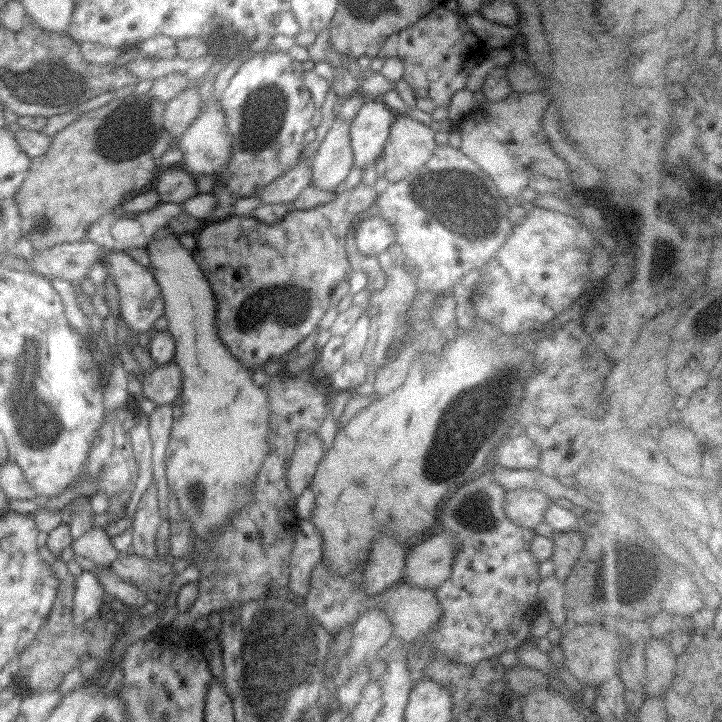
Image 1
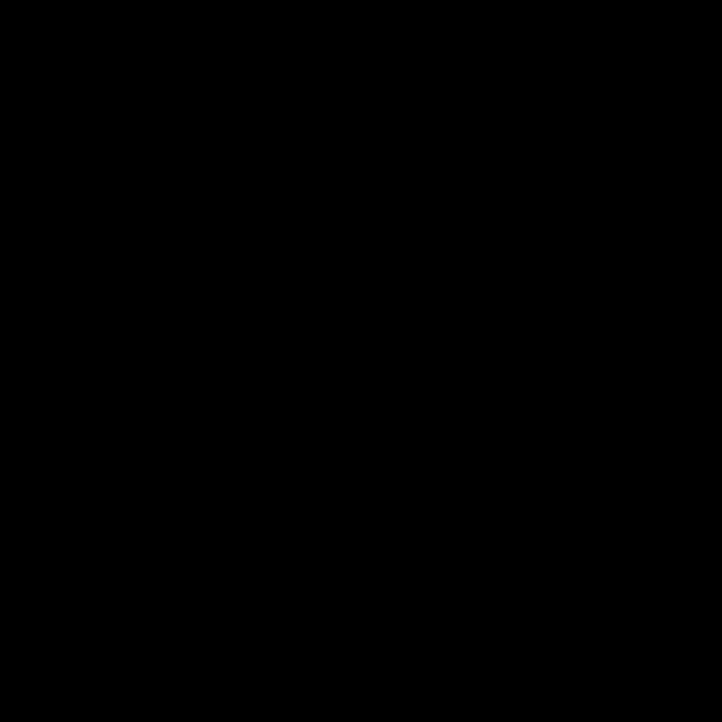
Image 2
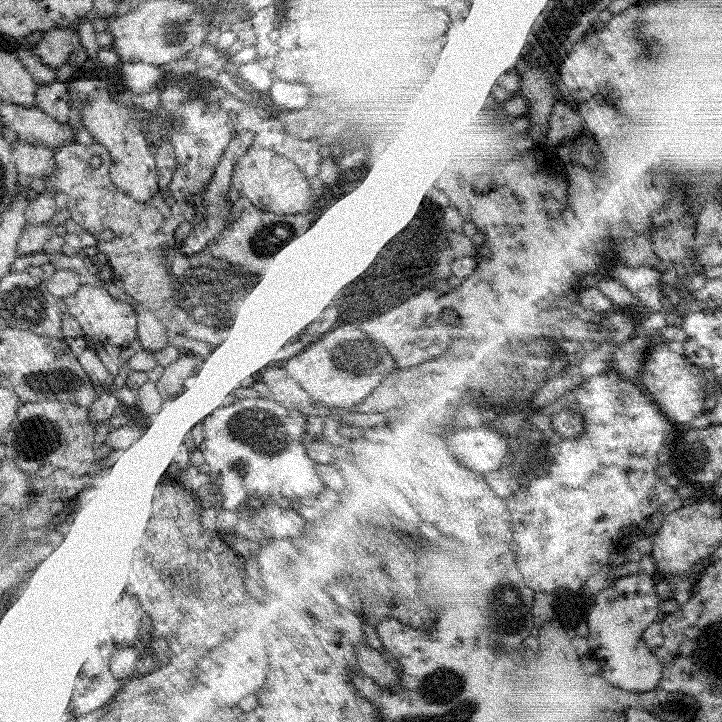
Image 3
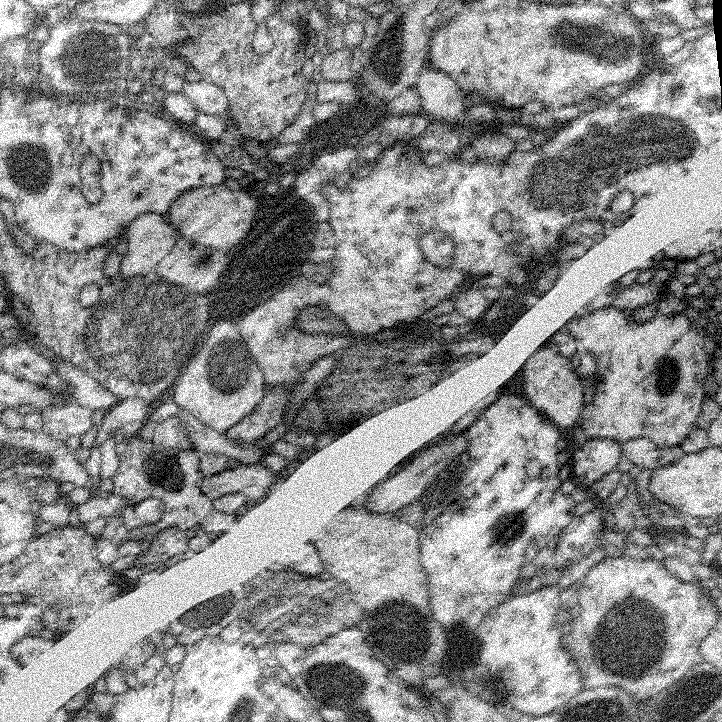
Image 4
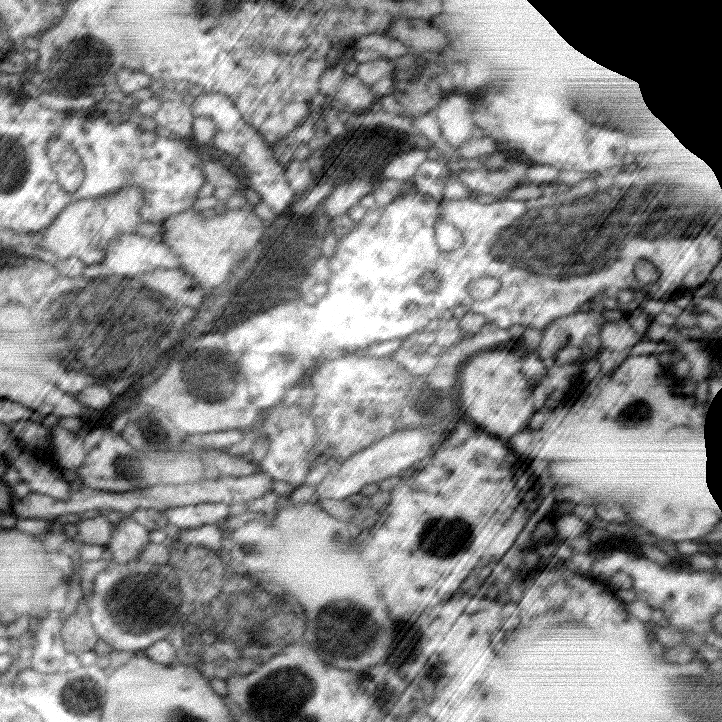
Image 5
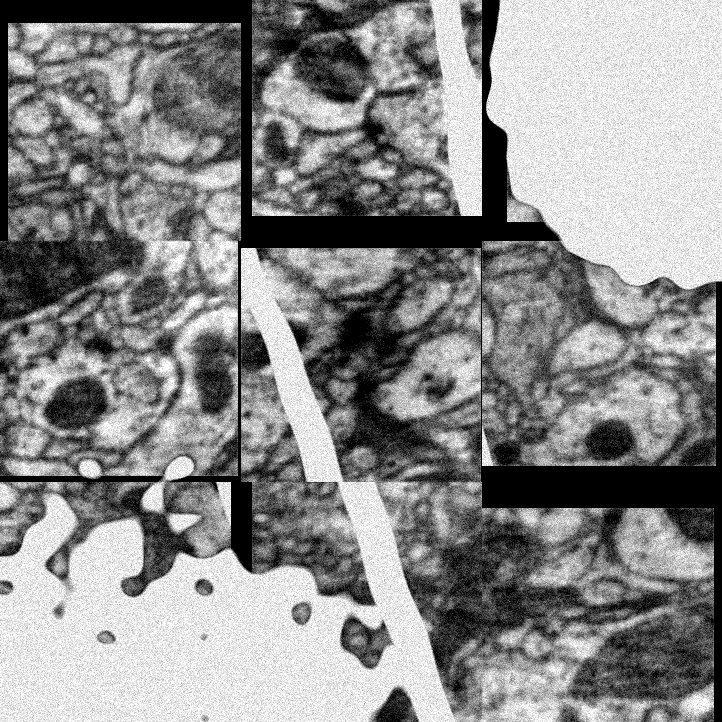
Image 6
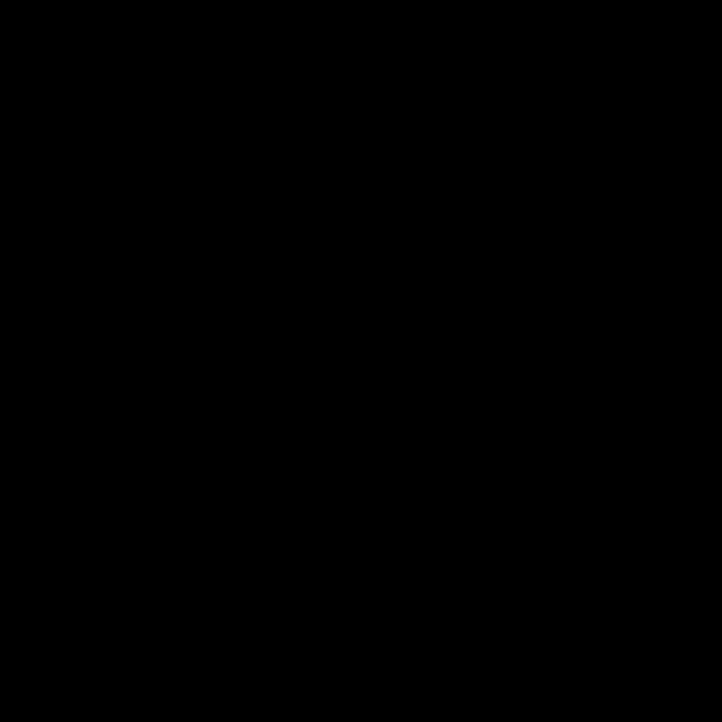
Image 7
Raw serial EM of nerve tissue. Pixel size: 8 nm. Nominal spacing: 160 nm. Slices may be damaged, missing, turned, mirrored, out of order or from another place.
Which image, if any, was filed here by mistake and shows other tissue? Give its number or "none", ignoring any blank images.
1

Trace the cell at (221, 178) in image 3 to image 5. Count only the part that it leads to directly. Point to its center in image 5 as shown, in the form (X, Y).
(130, 257)

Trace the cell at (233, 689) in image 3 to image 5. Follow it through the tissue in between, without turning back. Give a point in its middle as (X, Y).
(72, 703)

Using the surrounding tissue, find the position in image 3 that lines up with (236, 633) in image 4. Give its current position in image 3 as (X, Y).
(350, 608)

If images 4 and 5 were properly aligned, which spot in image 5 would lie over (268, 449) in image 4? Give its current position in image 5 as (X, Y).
(254, 463)

